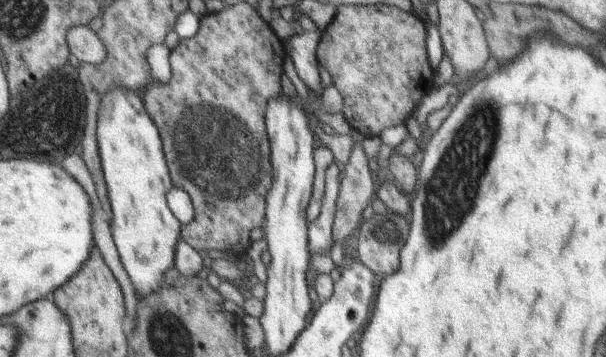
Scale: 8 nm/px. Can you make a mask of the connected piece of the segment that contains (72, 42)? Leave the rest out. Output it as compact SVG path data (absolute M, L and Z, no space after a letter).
M73 25L67 32L67 45L71 55L81 63L97 65L105 59L105 48L98 34L87 25Z

